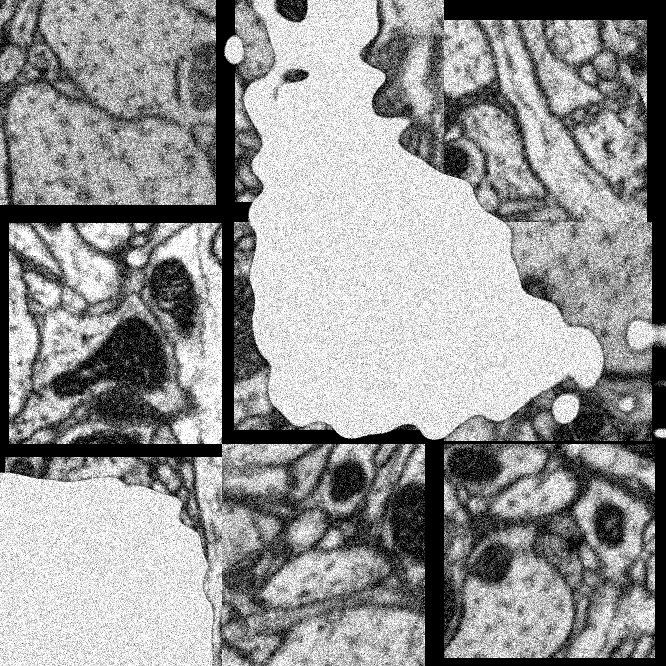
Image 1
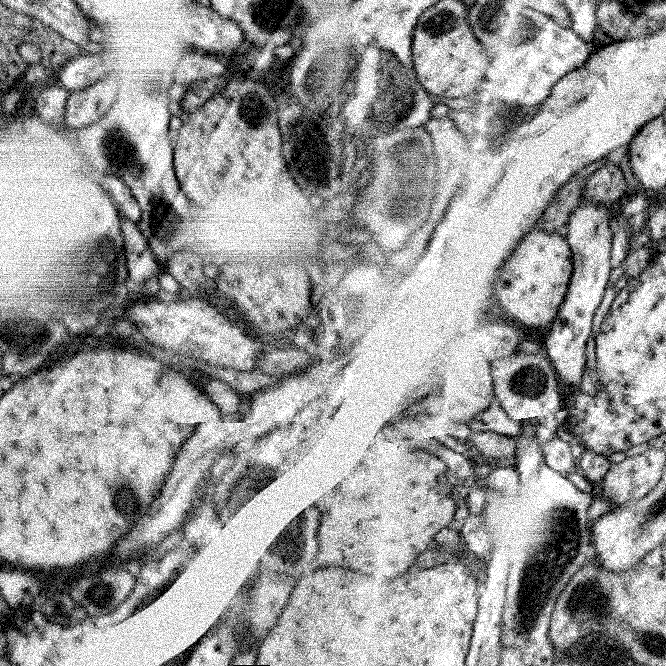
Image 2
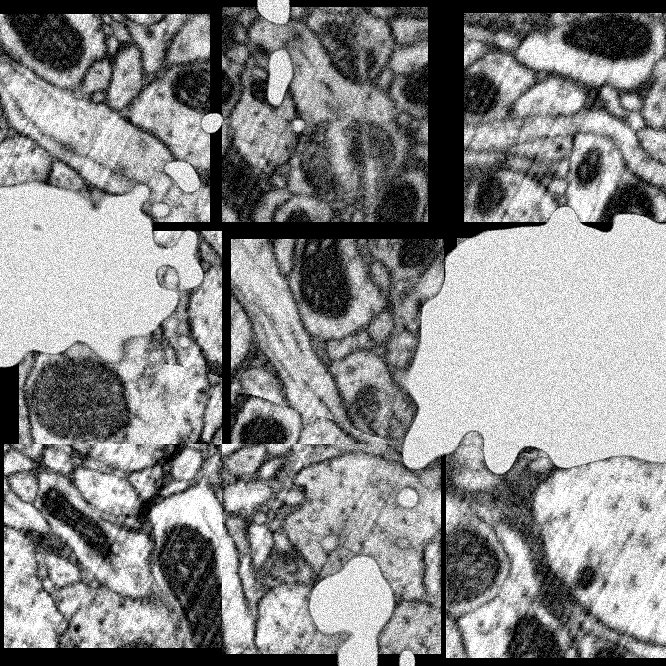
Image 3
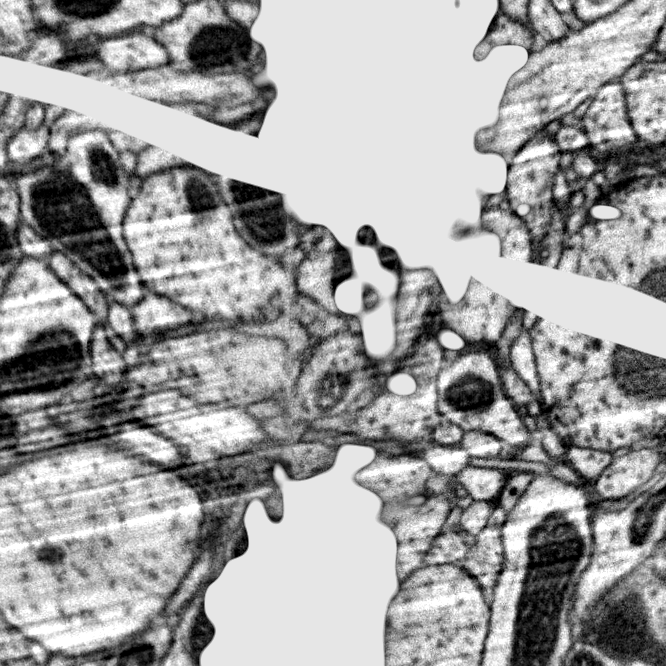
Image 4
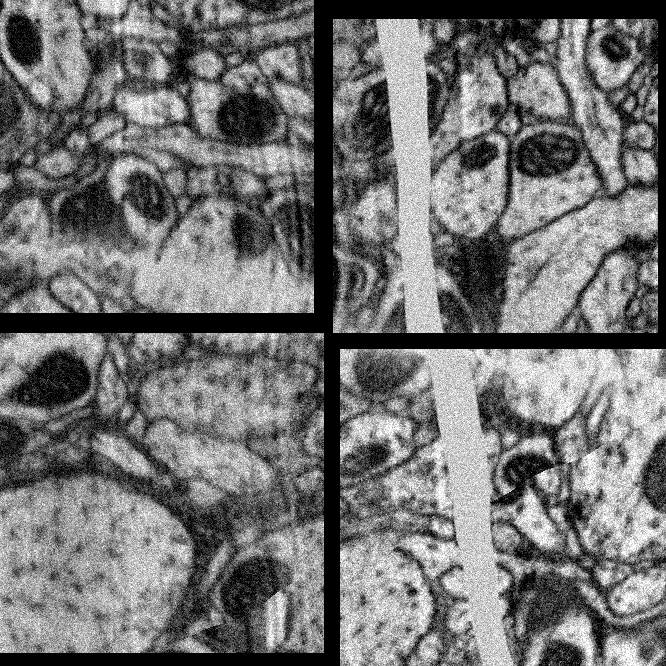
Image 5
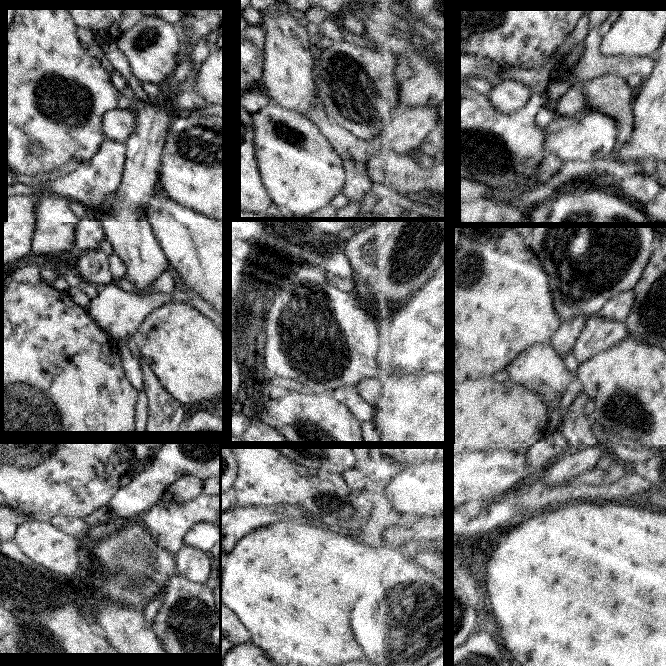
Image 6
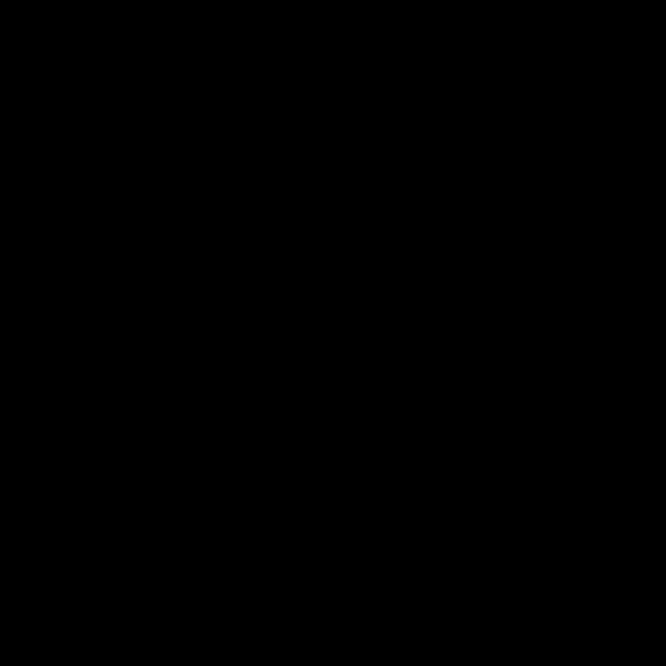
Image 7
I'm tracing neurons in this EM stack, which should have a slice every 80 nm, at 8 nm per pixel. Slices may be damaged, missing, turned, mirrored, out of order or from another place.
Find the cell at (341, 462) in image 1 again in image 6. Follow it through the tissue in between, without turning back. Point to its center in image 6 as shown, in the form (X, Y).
(596, 245)

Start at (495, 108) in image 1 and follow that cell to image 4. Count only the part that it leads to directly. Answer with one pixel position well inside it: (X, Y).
(405, 411)

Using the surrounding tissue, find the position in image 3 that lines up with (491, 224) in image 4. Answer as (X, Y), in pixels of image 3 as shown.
(215, 281)

